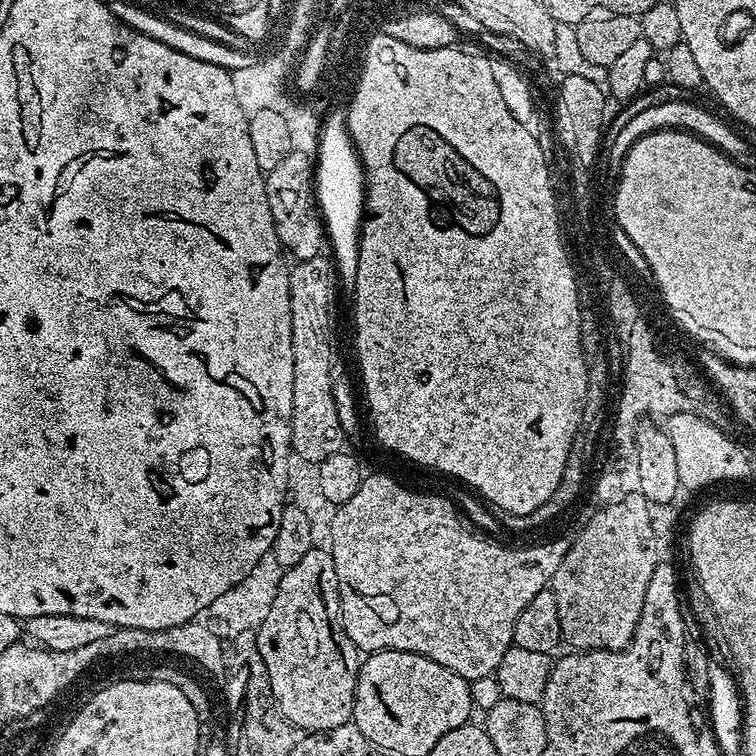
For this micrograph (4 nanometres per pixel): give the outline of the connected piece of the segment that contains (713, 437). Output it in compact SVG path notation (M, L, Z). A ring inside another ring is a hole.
M674 414L667 417L666 424L670 446L674 446L681 489L696 492L719 480L740 480L747 474L748 460L725 429L706 422L706 418L698 418L698 414Z

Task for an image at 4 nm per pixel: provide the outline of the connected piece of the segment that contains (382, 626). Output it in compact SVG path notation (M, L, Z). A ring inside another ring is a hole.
M376 472L373 476L365 475L361 479L358 490L344 504L339 505L332 523L332 538L330 551L334 558L334 570L338 578L340 591L340 621L344 632L354 642L354 646L361 653L373 652L413 652L419 656L430 658L438 662L438 666L446 666L463 680L477 682L495 673L502 658L513 647L514 622L518 622L518 614L526 610L527 604L534 598L534 594L545 591L551 585L552 575L558 570L564 555L568 553L569 541L556 540L553 544L532 544L529 548L511 548L508 544L499 544L489 533L473 527L466 519L464 512L454 503L451 504L444 496L435 496L432 492L415 492L404 484L399 484L392 476L384 472Z

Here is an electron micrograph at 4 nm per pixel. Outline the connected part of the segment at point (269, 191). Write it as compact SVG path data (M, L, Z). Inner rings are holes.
M286 154L286 158L265 175L264 185L276 233L287 255L296 256L297 261L321 255L326 248L326 229L316 198L315 168L308 172L308 160L304 160L304 156Z

